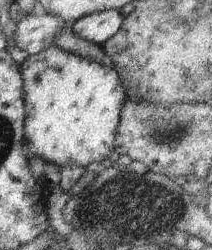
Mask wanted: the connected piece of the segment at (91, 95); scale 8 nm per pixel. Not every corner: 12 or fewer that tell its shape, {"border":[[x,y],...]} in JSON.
{"border":[[58,46],[29,56],[27,153],[108,159],[127,94],[110,65]]}

